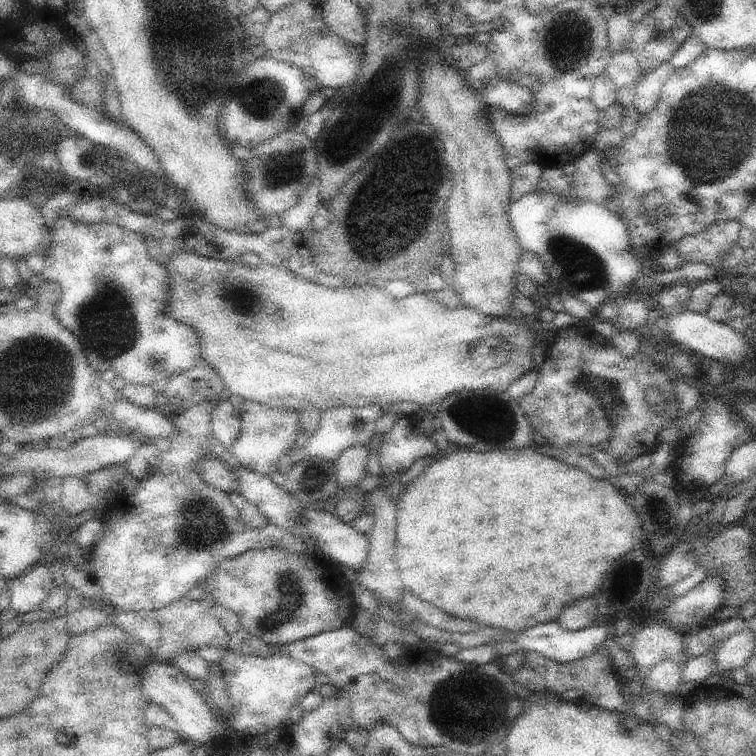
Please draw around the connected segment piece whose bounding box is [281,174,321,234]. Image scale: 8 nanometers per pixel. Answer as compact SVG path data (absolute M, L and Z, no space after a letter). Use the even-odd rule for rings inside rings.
M315 174L315 178L309 182L309 186L305 188L305 192L301 194L299 202L289 208L283 216L281 216L281 226L293 230L293 232L309 232L309 224L311 224L311 218L317 214L319 210L319 174Z

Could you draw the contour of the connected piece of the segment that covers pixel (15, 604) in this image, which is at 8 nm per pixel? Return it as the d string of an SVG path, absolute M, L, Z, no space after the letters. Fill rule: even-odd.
M35 566L27 570L21 578L15 578L13 586L9 588L11 592L11 608L17 614L29 614L29 610L35 610L37 604L45 602L53 590L53 578L47 566Z

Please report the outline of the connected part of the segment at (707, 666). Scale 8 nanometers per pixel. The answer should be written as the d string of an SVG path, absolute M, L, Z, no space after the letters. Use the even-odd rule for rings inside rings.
M729 618L729 620L723 620L723 622L715 622L711 626L711 634L713 634L713 646L709 648L707 654L699 656L699 658L693 658L693 660L685 660L683 662L683 682L691 682L695 686L699 684L705 684L705 680L715 672L715 664L713 664L713 658L715 658L715 650L719 648L719 644L723 640L727 640L729 636L741 632L741 630L747 630L747 620L743 618Z

